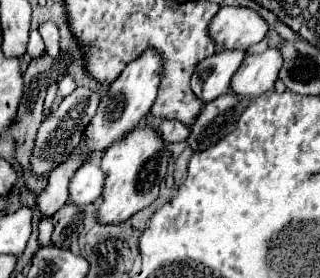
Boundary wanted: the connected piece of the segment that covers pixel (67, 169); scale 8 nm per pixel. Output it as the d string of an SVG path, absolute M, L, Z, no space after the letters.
M85 141L83 145L77 147L77 153L65 161L65 165L59 165L57 169L53 169L53 173L49 173L49 183L47 187L37 195L37 207L41 211L43 217L53 217L67 201L69 191L69 177L79 169L79 165L85 161Z

